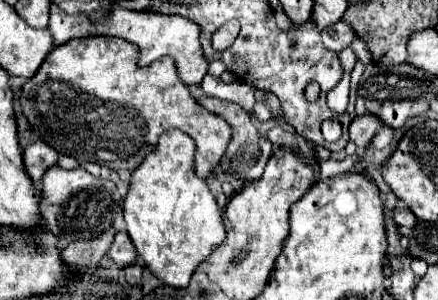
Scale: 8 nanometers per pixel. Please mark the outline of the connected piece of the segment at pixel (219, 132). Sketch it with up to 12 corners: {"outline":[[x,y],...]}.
{"outline":[[121,37],[55,47],[21,85],[59,155],[133,171],[181,129],[201,179],[231,137]]}

